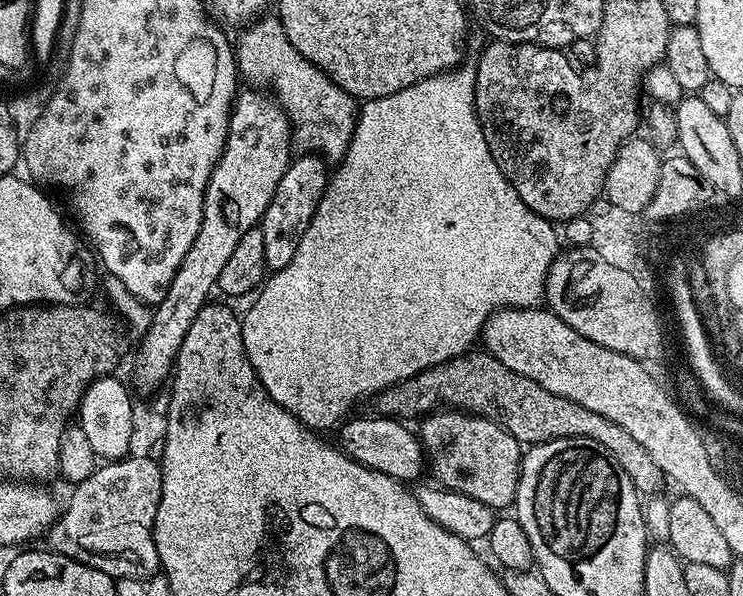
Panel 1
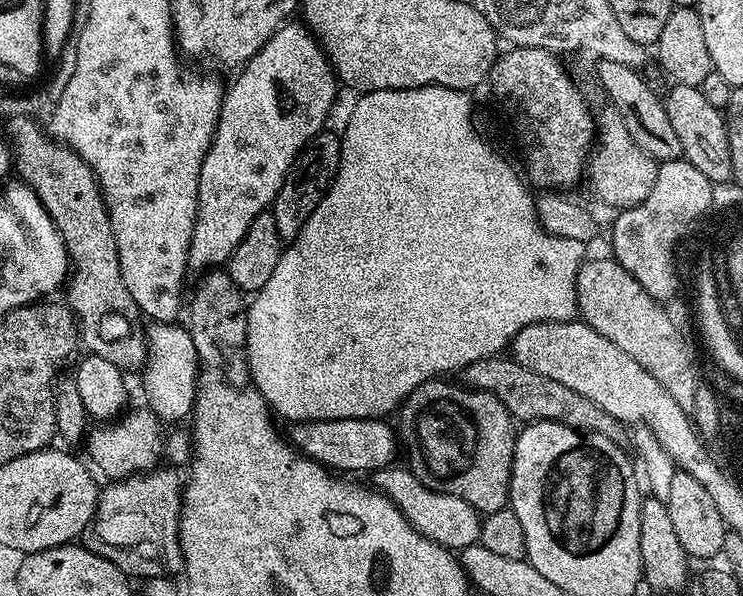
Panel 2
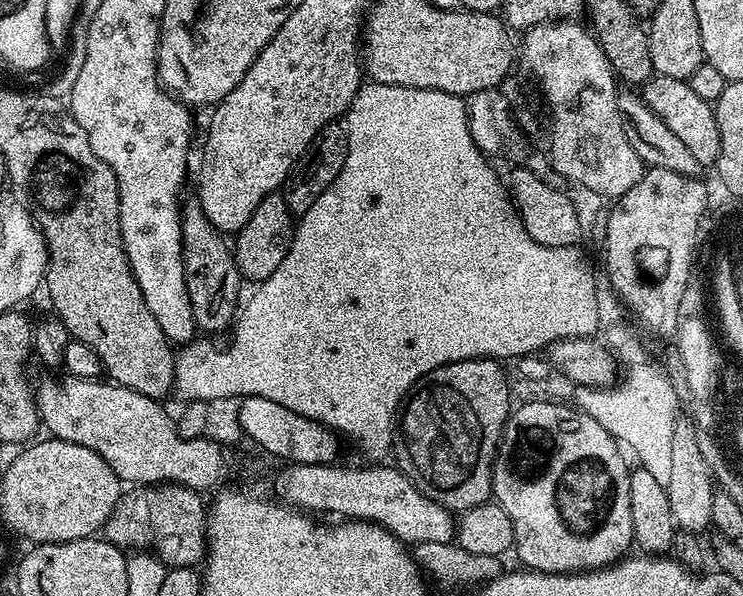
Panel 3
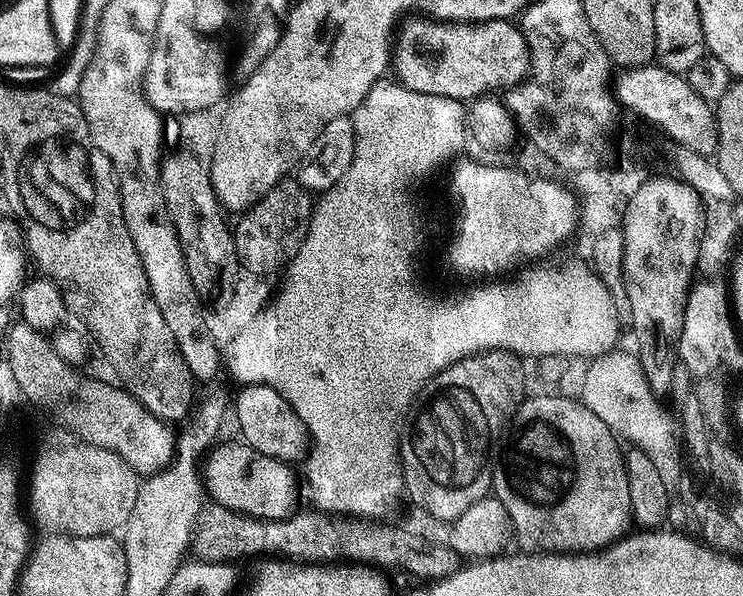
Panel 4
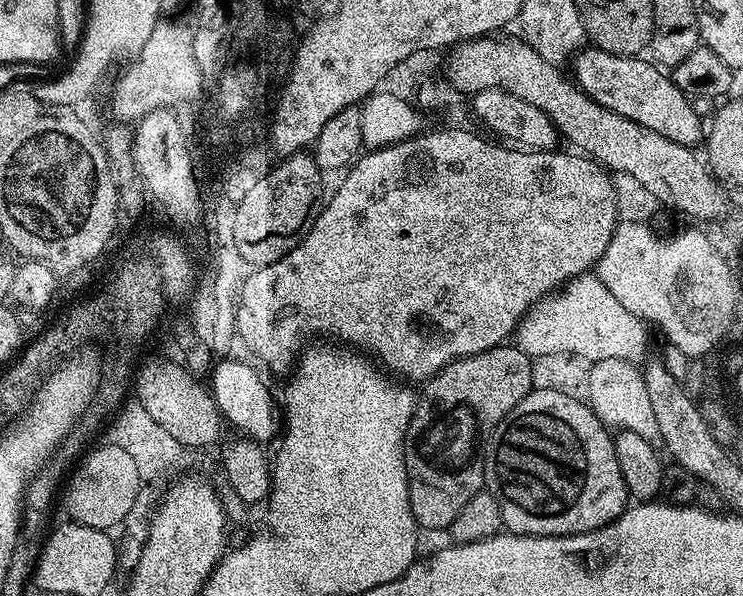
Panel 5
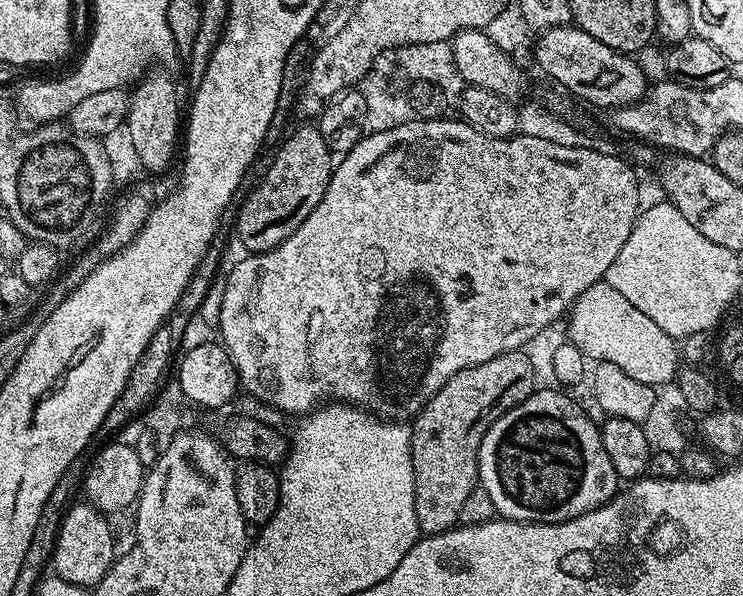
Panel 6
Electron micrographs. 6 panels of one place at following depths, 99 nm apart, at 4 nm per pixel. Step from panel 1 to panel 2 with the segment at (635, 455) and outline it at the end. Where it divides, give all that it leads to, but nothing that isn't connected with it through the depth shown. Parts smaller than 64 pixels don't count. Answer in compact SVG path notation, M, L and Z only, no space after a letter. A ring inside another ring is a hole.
M503 355L482 358L469 368L463 369L463 383L477 392L489 392L496 396L502 406L506 406L509 416L516 422L531 422L534 420L549 420L562 426L570 426L579 432L602 434L602 438L623 441L625 425L616 420L602 406L590 402L578 390L570 390L570 386L562 386L562 382L554 382L554 378L542 378L542 374L534 374L534 370L526 370L516 360Z

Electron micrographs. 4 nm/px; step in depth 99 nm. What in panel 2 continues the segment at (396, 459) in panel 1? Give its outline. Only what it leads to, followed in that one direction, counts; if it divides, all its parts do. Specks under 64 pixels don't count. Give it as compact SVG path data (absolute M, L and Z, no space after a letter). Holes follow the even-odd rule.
M342 418L341 420L305 420L291 425L292 447L299 448L305 456L314 462L323 464L329 470L340 474L371 474L379 468L389 467L398 456L398 436L384 418L367 420L366 418Z

